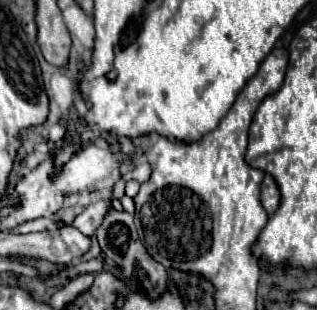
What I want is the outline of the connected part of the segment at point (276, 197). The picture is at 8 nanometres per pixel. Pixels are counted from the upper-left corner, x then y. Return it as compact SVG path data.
M266 175L264 181L262 181L262 191L260 191L260 201L262 201L262 207L266 209L268 215L272 215L276 209L278 209L278 203L280 203L280 193L278 193L278 187L276 187L276 181Z

